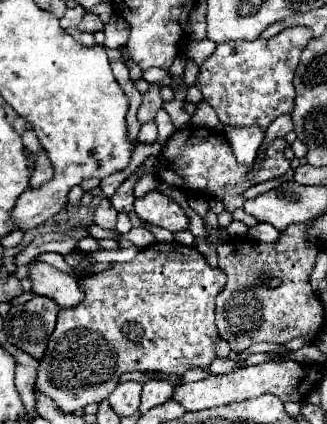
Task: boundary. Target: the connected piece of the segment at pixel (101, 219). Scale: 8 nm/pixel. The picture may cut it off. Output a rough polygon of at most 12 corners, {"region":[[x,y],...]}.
{"region":[[102,200],[94,212],[94,224],[116,230],[118,212],[110,200]]}

